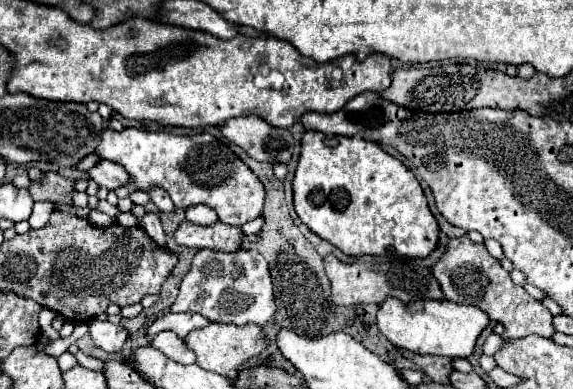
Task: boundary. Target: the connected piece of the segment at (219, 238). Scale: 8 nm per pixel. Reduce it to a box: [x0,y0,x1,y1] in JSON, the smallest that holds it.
[174,221,244,251]

